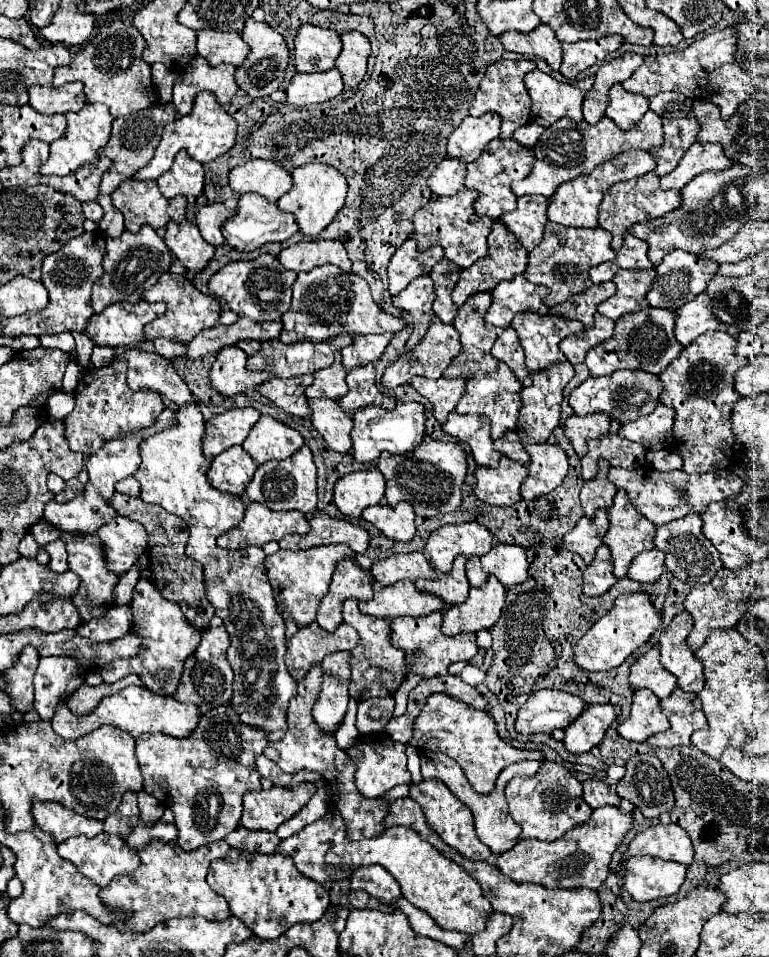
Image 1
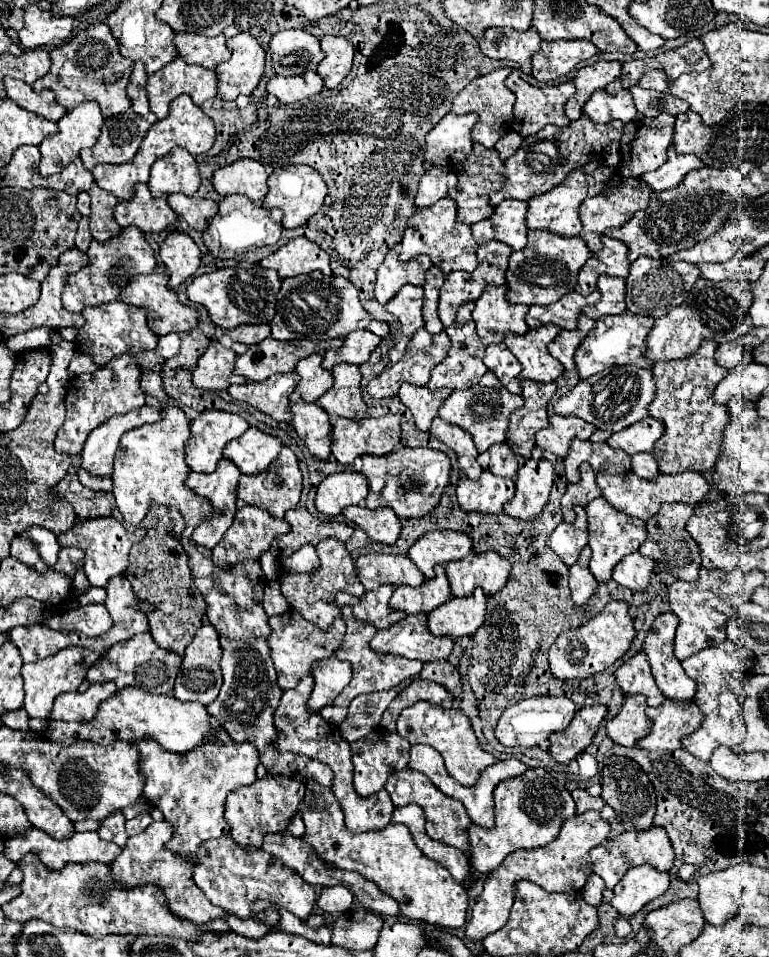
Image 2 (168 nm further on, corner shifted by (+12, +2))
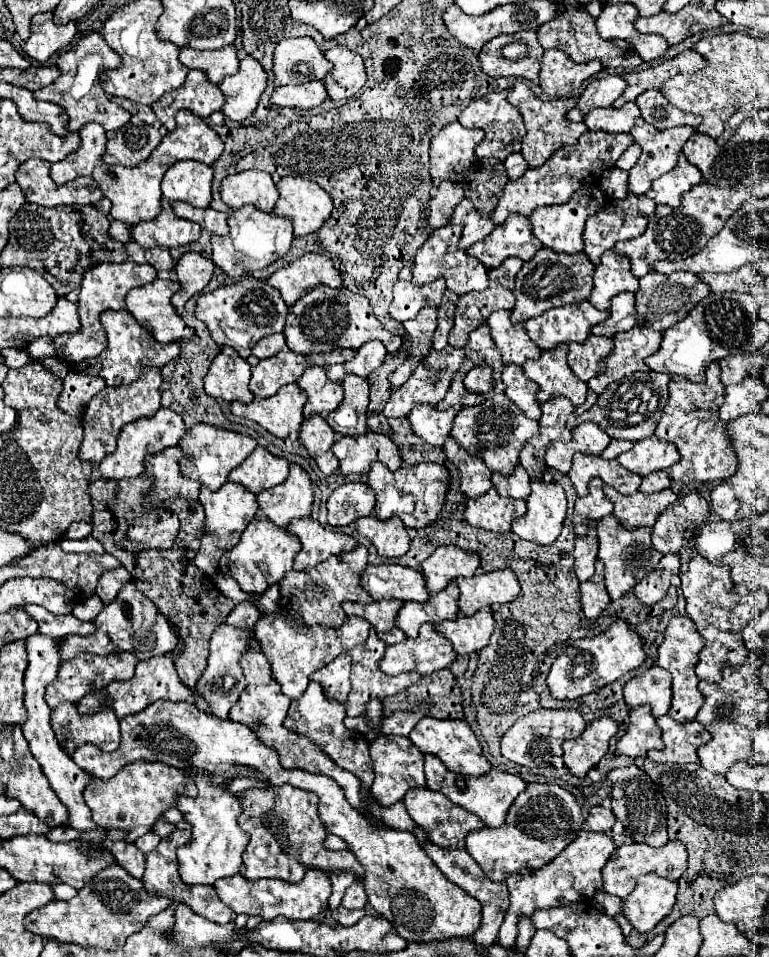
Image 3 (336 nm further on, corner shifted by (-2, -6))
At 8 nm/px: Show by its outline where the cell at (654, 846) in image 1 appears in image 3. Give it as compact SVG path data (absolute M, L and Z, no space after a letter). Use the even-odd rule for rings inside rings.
M669 841L663 847L649 847L645 843L631 843L631 845L621 845L617 847L607 865L603 867L603 889L611 895L619 895L619 897L627 897L631 893L631 889L635 889L637 877L645 875L645 873L657 873L659 877L665 877L669 881L677 881L687 869L687 851L681 845L681 841Z

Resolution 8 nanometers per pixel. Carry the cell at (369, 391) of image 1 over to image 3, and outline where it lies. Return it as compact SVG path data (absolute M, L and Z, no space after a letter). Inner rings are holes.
M347 375L343 379L345 397L341 405L327 415L327 423L341 435L367 433L367 405L369 383L359 375Z

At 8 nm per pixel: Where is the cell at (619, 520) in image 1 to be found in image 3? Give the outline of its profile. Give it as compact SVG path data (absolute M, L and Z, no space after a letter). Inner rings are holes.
M607 515L597 521L597 535L599 535L599 559L605 565L605 587L611 599L617 599L633 589L647 573L655 569L659 559L663 557L655 551L651 543L651 527L635 527L627 529L615 515Z

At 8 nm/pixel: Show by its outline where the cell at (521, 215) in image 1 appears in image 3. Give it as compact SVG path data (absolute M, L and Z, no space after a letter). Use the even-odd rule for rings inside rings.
M511 215L505 223L497 225L495 231L471 245L471 255L475 255L487 269L501 265L507 257L519 257L523 261L535 257L543 243L533 235L529 217Z

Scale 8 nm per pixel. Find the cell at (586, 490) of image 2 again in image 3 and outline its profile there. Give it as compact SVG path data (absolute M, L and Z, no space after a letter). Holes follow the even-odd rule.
M593 479L589 483L589 495L587 497L579 497L575 501L575 511L573 511L573 529L577 535L585 535L587 533L587 523L591 519L599 521L605 515L613 513L613 505L611 501L605 497L603 493L603 481Z

